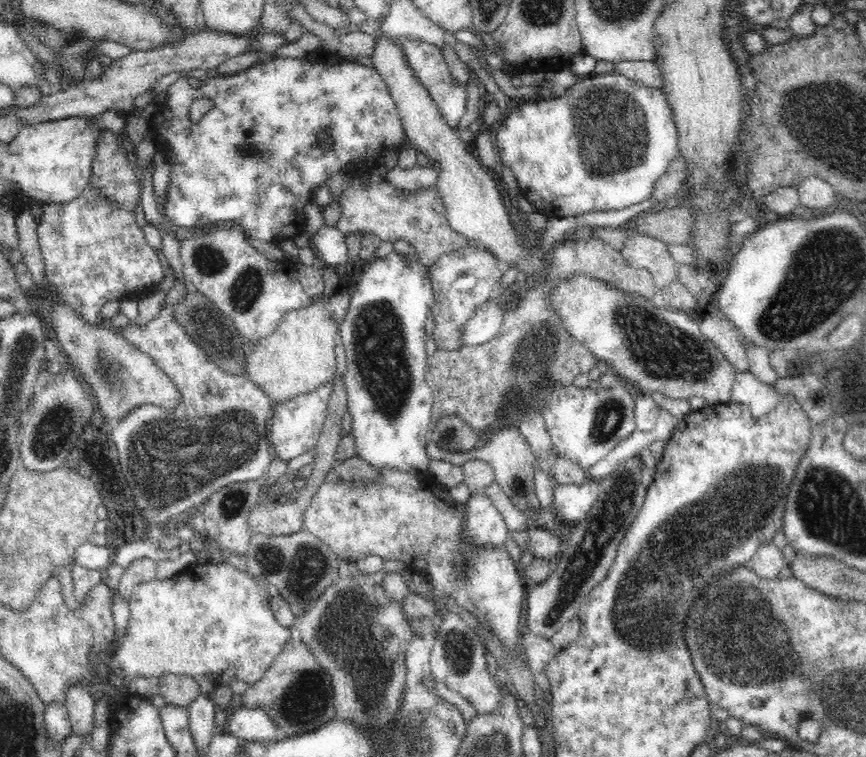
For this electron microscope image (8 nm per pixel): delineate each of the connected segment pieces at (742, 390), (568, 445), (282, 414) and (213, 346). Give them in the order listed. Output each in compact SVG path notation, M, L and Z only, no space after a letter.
M749 370L735 374L730 397L736 402L747 404L751 415L760 416L780 404L780 393L772 385L760 382Z
M622 382L617 386L612 386L610 390L600 390L600 392L596 392L596 390L590 390L590 386L586 388L586 390L580 390L580 387L576 386L568 386L567 384L560 384L566 385L566 388L554 388L554 390L550 390L548 392L548 400L546 400L546 404L544 404L544 408L542 408L542 414L544 420L546 420L546 430L549 433L550 440L552 440L553 447L557 449L558 455L562 456L565 459L572 461L574 464L578 464L580 469L584 471L591 470L600 460L603 460L606 455L610 454L622 440L626 440L626 438L630 437L633 433L638 432L637 423L635 422L635 400L632 399L632 395L624 388L626 382Z
M328 380L320 384L314 392L304 393L302 396L293 397L292 400L275 404L268 424L269 444L274 456L288 462L309 450L315 450L322 434L332 390L334 390L334 383Z
M186 290L184 300L178 306L174 306L174 319L184 327L184 331L206 353L208 359L216 363L224 372L231 374L245 373L244 358L247 340L240 336L230 317L223 315L203 294L197 291L189 293Z

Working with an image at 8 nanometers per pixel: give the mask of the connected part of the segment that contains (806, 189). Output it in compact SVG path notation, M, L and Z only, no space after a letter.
M817 176L804 178L797 191L799 192L800 209L826 210L828 206L832 206L838 201L834 187Z

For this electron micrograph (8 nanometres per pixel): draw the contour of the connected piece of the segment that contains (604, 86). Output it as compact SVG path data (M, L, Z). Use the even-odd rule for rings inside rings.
M616 72L605 75L596 75L577 78L575 84L566 90L561 90L552 100L542 100L533 104L524 104L518 110L512 110L507 118L503 118L497 125L496 146L499 154L499 164L505 164L514 172L522 196L527 198L534 208L540 213L556 218L564 218L585 212L596 212L596 210L624 210L628 206L634 206L638 202L644 202L652 196L656 180L666 172L672 160L677 157L678 131L676 123L672 122L672 108L660 89L646 88L639 82L630 80Z

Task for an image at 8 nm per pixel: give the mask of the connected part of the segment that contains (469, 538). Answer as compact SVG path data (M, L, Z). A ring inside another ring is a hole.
M472 495L466 504L467 516L462 524L466 545L474 549L504 545L510 538L509 529L494 502L488 496Z

